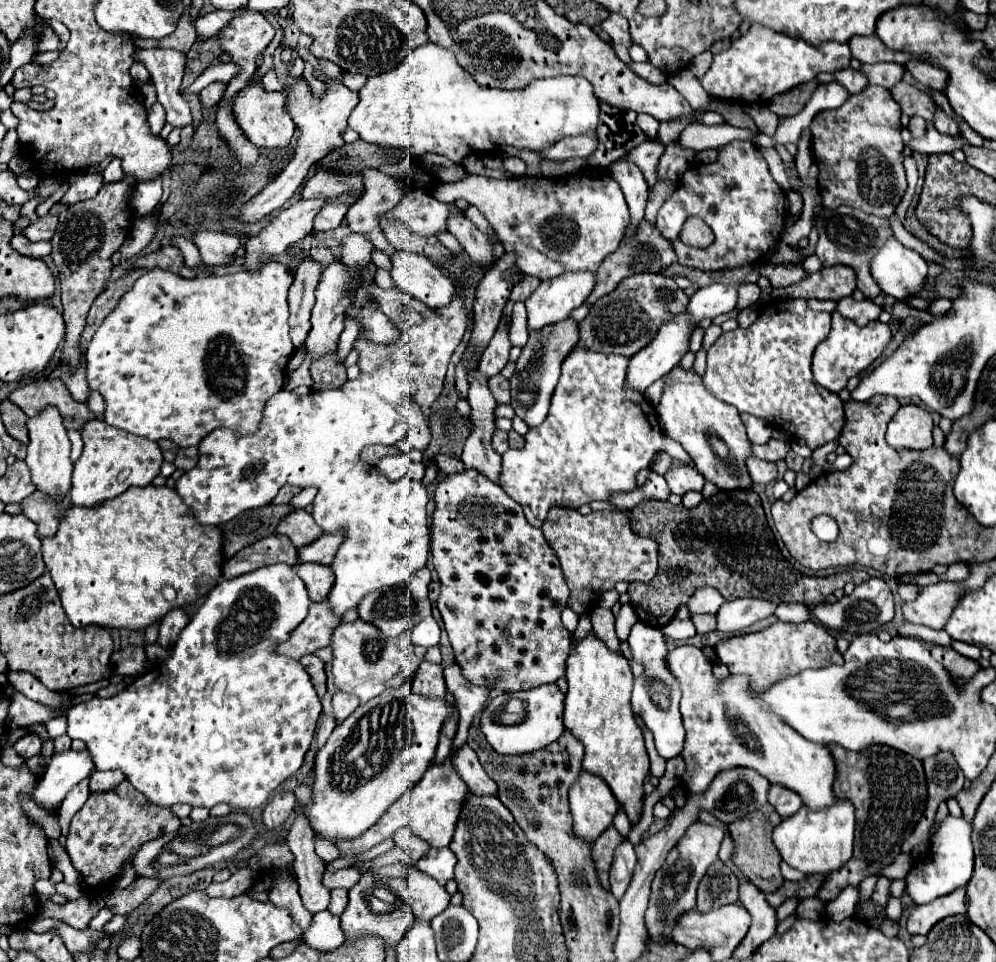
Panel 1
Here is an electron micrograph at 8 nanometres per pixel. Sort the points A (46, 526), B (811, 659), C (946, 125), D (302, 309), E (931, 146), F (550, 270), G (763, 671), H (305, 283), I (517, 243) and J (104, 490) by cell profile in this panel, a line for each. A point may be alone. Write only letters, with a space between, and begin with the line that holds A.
A
B G
C
D H
E
F I
J

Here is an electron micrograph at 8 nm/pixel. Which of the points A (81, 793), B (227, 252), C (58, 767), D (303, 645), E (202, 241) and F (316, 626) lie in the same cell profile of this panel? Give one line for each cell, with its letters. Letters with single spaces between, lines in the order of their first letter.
A
B E
C
D F

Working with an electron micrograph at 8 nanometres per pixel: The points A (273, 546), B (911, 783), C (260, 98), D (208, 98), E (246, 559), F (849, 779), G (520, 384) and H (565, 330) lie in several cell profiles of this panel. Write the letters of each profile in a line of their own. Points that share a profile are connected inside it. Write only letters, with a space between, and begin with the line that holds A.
A E
B F
C
D
G H

